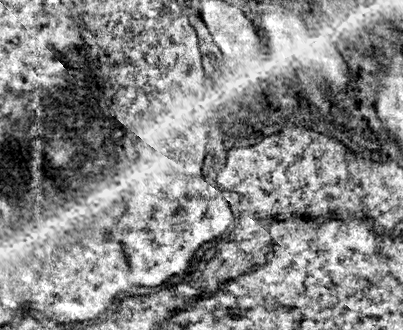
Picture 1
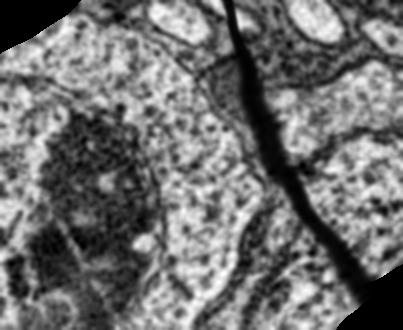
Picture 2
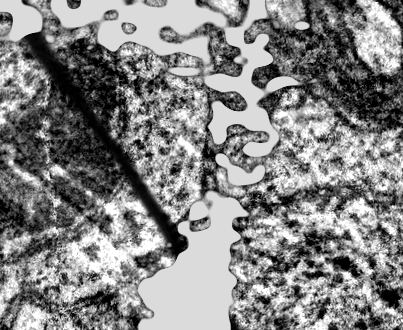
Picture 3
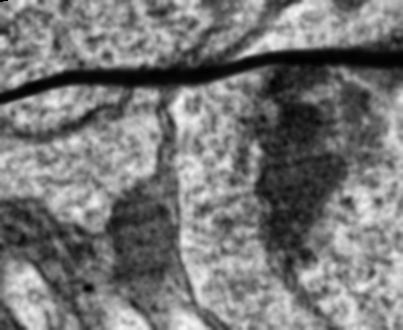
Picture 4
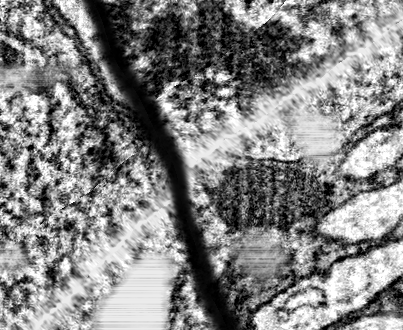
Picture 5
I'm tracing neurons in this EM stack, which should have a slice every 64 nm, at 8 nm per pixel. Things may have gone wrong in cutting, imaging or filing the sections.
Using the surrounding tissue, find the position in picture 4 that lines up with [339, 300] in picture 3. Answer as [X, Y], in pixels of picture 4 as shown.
[41, 49]

